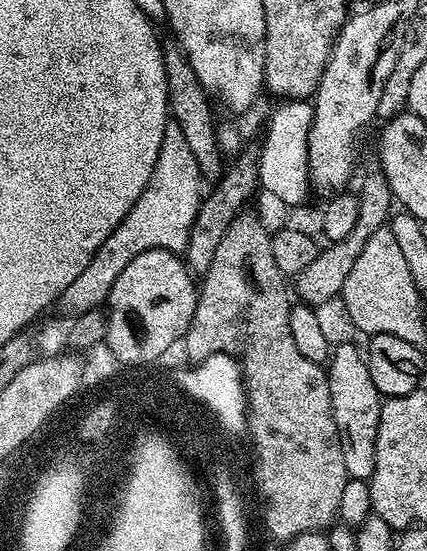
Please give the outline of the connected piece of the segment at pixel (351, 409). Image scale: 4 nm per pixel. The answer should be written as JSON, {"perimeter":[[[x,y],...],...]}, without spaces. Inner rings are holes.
{"perimeter":[[[341,344],[332,349],[331,363],[328,365],[329,389],[331,390],[331,410],[335,418],[335,426],[339,430],[339,438],[343,446],[343,466],[347,466],[347,474],[351,480],[368,481],[375,470],[375,442],[379,434],[379,414],[381,413],[382,396],[375,390],[375,382],[371,382],[369,368],[365,364],[365,356],[353,344]]]}

